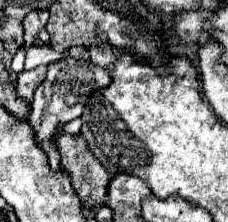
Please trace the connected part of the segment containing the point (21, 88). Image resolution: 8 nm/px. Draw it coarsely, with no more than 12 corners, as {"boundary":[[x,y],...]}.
{"boundary":[[40,70],[18,74],[18,96],[32,102],[34,90],[42,84]]}

